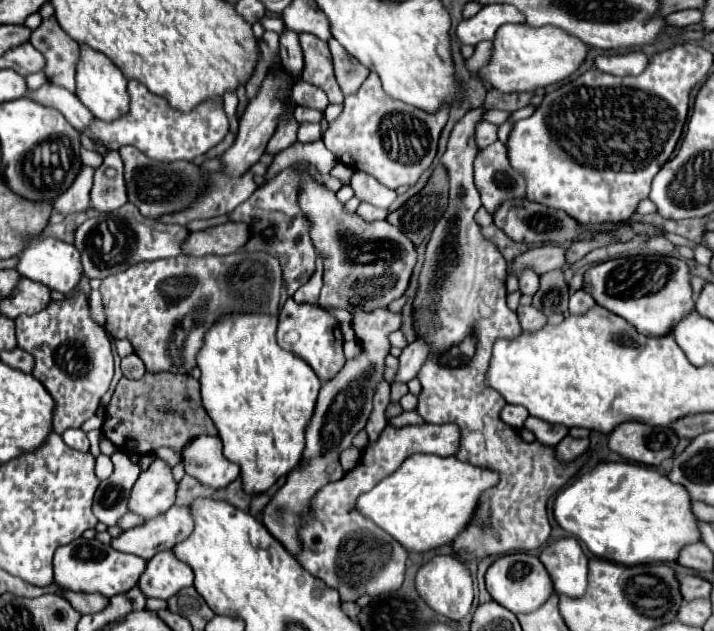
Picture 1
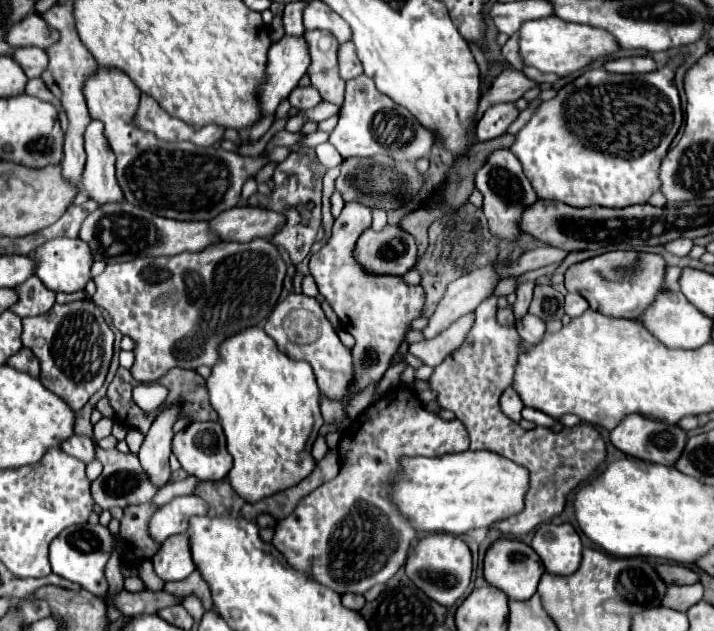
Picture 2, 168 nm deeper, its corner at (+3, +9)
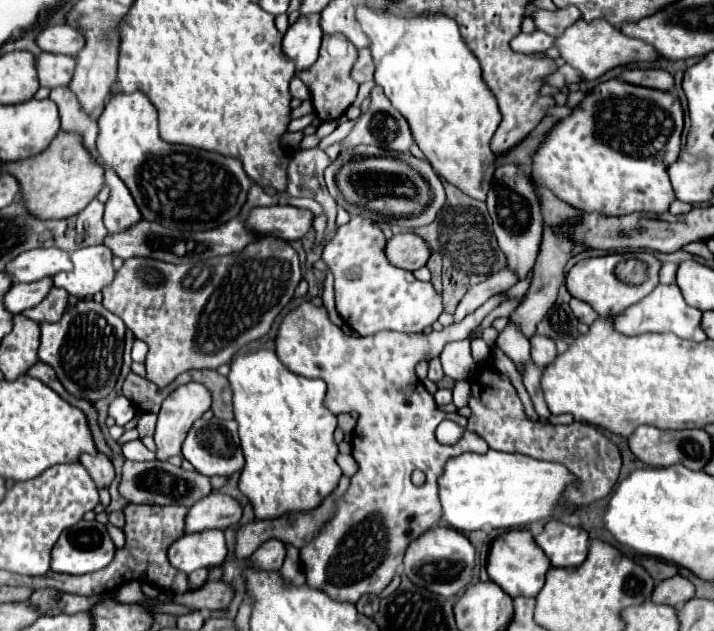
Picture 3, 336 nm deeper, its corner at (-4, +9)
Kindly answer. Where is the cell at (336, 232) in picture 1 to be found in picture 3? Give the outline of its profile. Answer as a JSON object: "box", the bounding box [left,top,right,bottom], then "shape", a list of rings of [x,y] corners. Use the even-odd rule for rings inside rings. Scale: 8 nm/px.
{"box":[385,232,431,272],"shape":[[[411,232],[395,234],[387,242],[385,252],[387,252],[387,258],[391,264],[395,264],[397,268],[403,268],[403,270],[411,270],[411,272],[425,266],[431,256],[429,244]]]}

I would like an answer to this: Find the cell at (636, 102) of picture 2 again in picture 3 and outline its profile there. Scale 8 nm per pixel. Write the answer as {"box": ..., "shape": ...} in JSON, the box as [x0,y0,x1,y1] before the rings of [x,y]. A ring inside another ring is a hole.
{"box":[531,80,683,216],"shape":[[[607,80],[597,84],[573,114],[559,122],[545,138],[543,146],[533,156],[531,176],[549,186],[561,200],[583,210],[605,216],[623,216],[631,212],[663,214],[675,200],[667,168],[679,158],[683,132],[683,108],[677,96],[627,84],[623,80]]]}

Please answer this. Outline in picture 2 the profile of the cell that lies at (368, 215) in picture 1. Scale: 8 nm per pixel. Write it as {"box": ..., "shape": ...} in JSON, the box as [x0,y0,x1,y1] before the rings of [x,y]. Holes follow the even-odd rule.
{"box":[310,202,424,430],"shape":[[[346,202],[340,216],[334,220],[332,238],[320,252],[312,254],[310,258],[310,274],[314,276],[320,294],[338,314],[342,328],[350,332],[356,340],[356,344],[350,350],[354,378],[348,386],[348,394],[336,400],[324,394],[320,396],[320,410],[324,422],[338,426],[340,430],[346,430],[352,424],[352,418],[346,414],[348,402],[364,388],[376,384],[382,378],[382,374],[390,366],[392,356],[396,354],[396,348],[402,344],[408,324],[420,316],[424,304],[422,286],[408,286],[398,276],[364,276],[364,270],[360,268],[360,264],[356,264],[352,248],[360,232],[372,224],[370,212],[372,208],[362,202]]]}

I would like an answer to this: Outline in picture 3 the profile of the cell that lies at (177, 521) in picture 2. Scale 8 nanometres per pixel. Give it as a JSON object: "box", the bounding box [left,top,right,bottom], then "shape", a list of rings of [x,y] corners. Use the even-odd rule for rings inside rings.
{"box":[187,492,243,532],"shape":[[[213,492],[211,496],[205,496],[205,500],[199,500],[187,514],[187,532],[201,532],[209,528],[229,528],[235,526],[243,516],[241,504],[221,492]]]}

